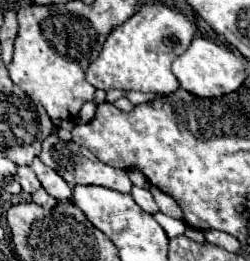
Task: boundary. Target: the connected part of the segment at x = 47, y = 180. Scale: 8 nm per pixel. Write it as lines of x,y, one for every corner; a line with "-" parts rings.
33,158
31,168
33,168
33,172
37,174
41,186
43,186
53,198
57,198
57,200
61,200
61,202
65,202
65,200
71,198
71,188
67,186
67,182
65,182
55,170
51,170
49,166
45,166
39,158

